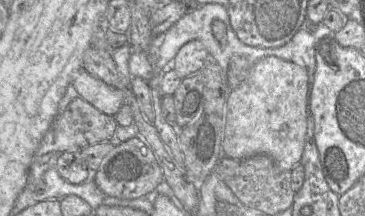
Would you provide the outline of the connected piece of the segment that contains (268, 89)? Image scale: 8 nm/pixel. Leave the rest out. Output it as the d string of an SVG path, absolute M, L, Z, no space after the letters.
M276 56L258 60L247 78L229 93L223 154L232 159L268 155L281 169L291 171L300 164L305 145L307 90L308 74L305 68Z

